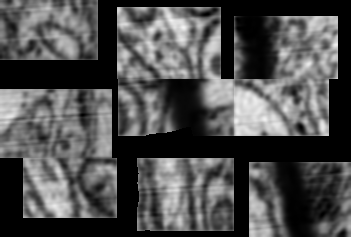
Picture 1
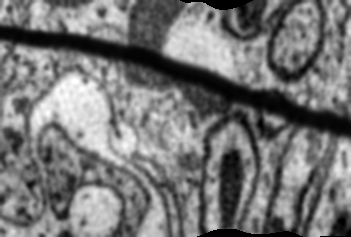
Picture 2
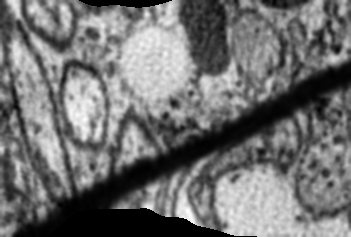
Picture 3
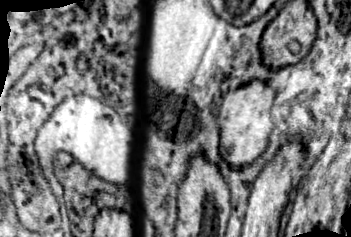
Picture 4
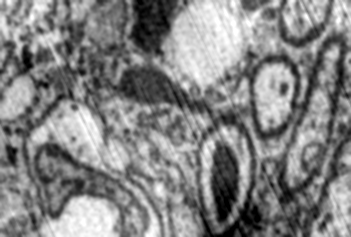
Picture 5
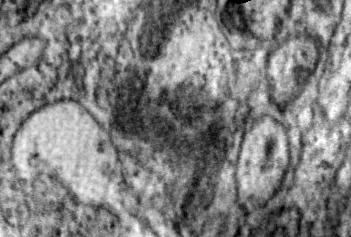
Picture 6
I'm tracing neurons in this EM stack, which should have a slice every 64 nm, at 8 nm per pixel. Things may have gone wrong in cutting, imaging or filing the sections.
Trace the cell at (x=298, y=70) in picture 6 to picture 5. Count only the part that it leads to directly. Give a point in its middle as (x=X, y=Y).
(x=307, y=8)

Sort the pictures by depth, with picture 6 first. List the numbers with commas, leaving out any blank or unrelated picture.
6, 1, 4, 2, 5, 3

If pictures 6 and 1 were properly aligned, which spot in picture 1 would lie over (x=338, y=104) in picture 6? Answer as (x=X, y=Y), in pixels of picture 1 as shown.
(x=140, y=27)

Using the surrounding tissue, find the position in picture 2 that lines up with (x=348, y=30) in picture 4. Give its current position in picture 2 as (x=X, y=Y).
(x=350, y=46)

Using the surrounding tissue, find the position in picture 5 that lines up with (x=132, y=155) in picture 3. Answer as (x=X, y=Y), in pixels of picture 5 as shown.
(x=231, y=124)

